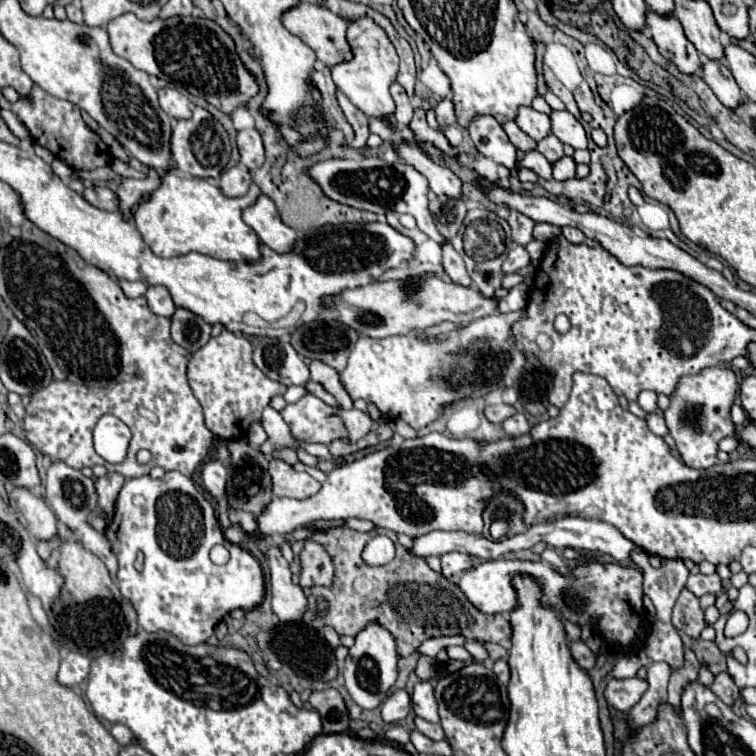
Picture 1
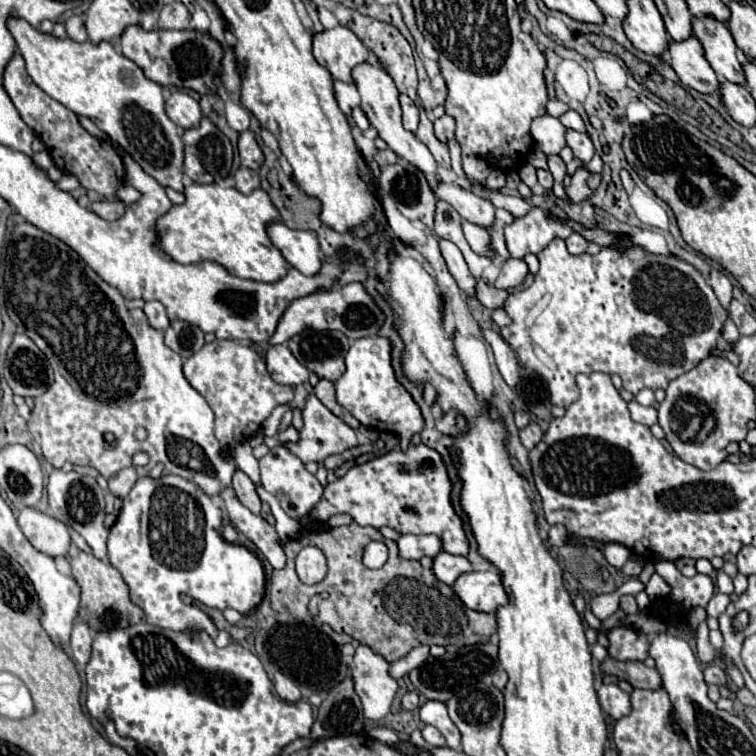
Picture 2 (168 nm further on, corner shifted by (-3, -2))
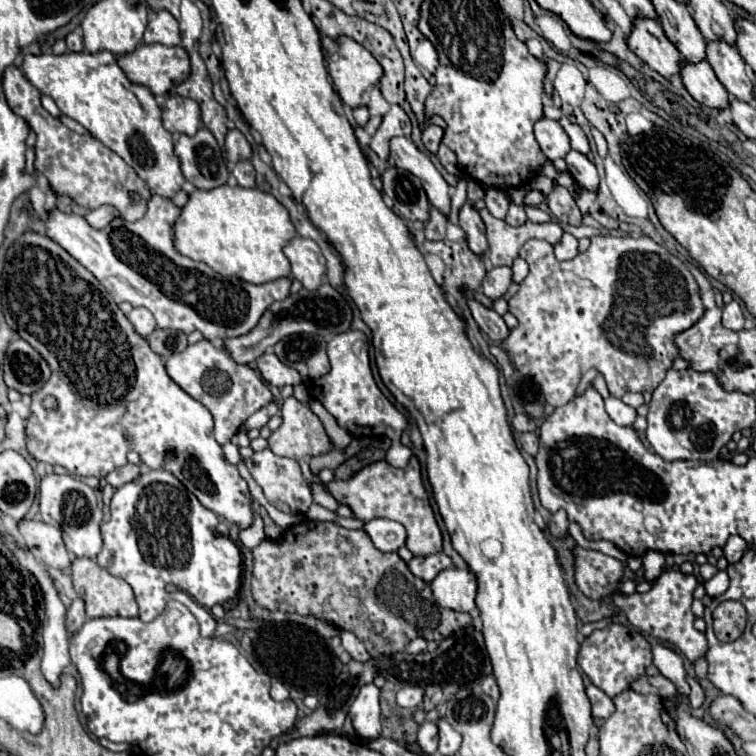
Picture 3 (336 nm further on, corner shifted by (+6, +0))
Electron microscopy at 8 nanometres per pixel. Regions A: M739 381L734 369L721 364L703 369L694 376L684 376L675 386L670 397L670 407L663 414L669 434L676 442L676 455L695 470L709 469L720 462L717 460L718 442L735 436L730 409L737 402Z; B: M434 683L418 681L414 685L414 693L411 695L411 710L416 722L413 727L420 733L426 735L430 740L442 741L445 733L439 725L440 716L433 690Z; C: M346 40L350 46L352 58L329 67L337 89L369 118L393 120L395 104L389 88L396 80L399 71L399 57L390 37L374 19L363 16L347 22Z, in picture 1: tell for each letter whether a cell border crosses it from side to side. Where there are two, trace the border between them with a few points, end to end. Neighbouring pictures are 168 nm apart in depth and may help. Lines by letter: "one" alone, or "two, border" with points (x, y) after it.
A: one
B: two, border (414, 716), (421, 716), (438, 723)
C: one

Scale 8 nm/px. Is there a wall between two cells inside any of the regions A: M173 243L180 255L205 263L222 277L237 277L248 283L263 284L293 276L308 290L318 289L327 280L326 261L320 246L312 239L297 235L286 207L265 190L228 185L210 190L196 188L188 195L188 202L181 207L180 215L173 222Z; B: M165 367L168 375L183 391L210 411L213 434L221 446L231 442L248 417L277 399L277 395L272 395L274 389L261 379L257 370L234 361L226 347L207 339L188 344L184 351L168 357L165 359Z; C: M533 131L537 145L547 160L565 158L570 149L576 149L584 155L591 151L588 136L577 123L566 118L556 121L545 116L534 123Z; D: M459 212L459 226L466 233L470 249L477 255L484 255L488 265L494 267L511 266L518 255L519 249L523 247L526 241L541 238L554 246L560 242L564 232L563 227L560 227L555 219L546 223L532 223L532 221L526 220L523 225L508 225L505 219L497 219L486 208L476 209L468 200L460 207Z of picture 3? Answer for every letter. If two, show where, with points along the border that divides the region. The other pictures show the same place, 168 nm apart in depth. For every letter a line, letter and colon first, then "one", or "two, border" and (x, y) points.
A: two, border (296, 235), (282, 248), (282, 252), (289, 263), (291, 275)
B: one
C: two, border (561, 121), (560, 125), (567, 134), (571, 148)
D: two, border (480, 210), (479, 215), (483, 221), (487, 242), (484, 254)

